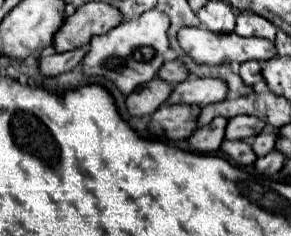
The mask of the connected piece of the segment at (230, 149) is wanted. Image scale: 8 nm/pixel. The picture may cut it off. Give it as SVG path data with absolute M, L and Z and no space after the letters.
M224 140L222 148L220 148L232 162L240 164L240 166L250 166L256 162L256 154L252 150L252 146L248 142L230 142L230 140Z

